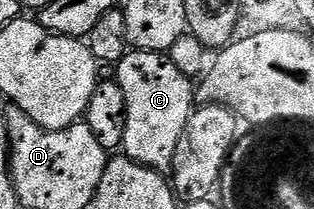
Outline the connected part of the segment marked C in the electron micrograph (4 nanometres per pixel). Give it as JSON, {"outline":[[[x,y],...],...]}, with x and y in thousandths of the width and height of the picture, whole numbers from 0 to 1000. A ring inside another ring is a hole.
{"outline":[[[411,239],[385,301],[366,306],[363,373],[401,464],[401,656],[392,737],[513,828],[545,823],[567,675],[618,526],[618,397],[506,244]]]}

